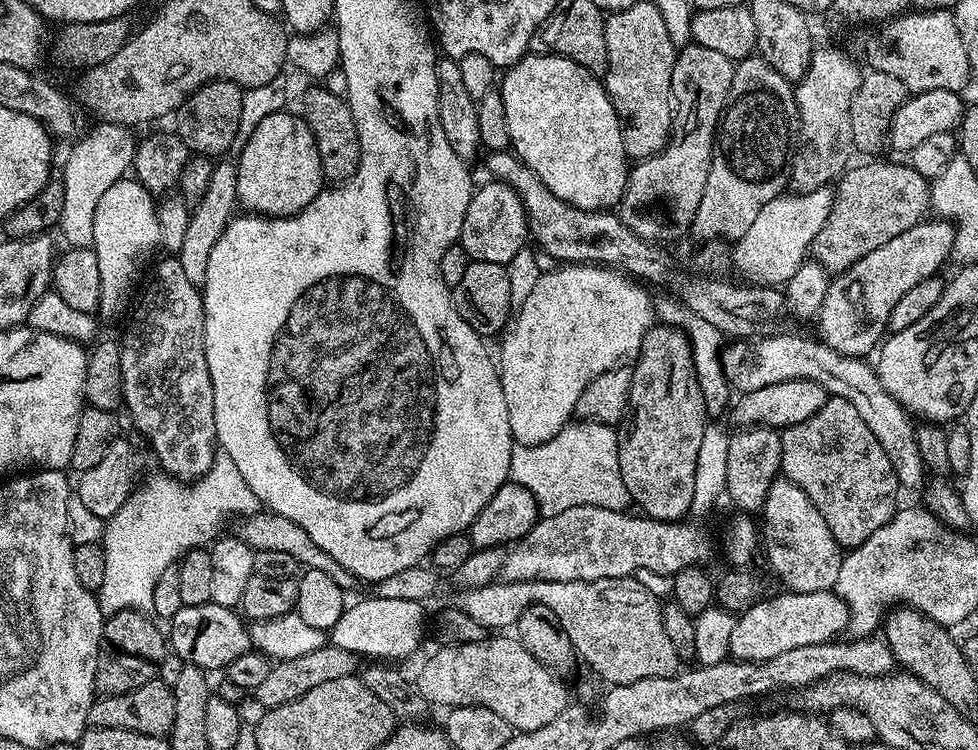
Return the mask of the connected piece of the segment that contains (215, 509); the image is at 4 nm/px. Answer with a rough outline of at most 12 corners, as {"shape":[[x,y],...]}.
{"shape":[[220,454],[107,517],[105,617],[152,612],[158,574],[260,499]]}

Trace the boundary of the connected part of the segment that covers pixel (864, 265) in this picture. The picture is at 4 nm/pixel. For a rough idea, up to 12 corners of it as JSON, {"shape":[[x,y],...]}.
{"shape":[[925,219],[830,281],[814,317],[838,354],[867,357],[890,310],[953,255]]}

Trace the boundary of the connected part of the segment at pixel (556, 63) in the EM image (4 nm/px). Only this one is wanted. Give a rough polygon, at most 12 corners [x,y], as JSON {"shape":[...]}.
{"shape":[[529,54],[498,84],[510,148],[562,202],[619,205],[601,77]]}

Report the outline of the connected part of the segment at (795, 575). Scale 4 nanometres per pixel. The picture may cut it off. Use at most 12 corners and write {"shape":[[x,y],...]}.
{"shape":[[773,480],[762,548],[789,592],[831,592],[845,553],[806,490]]}

